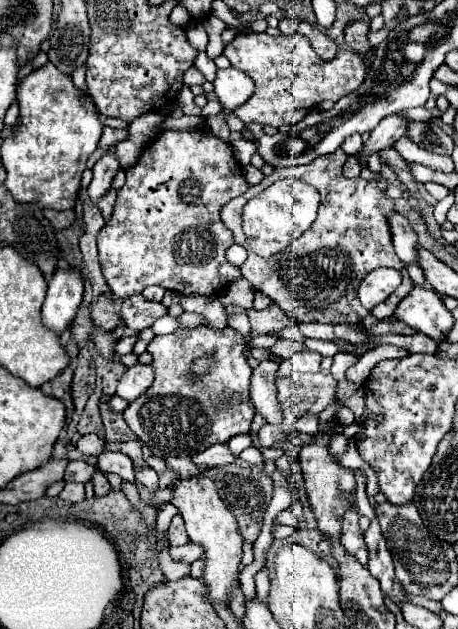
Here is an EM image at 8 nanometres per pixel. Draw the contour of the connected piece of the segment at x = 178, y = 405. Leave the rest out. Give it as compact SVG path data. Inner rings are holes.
M206 326L178 328L168 336L154 336L146 350L152 354L152 368L156 372L154 382L146 394L130 402L122 416L154 456L168 458L184 452L194 456L212 444L226 444L232 436L250 432L250 422L254 418L254 408L248 398L252 368L246 362L246 342L240 332L234 328L210 330ZM206 354L214 354L216 364L208 374L196 378L194 384L188 364ZM232 392L240 392L242 402L232 408L222 408L220 402Z

